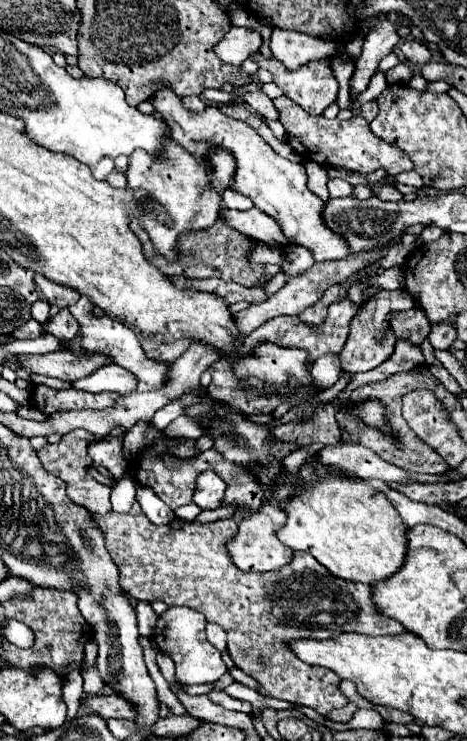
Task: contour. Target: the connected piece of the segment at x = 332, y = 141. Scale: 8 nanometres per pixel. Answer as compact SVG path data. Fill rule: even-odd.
M279 97L273 99L273 105L279 113L279 121L283 123L287 131L287 143L305 159L305 161L315 161L323 167L333 165L333 167L345 167L355 173L371 173L377 171L379 167L385 167L389 175L397 175L403 171L411 171L413 163L411 159L397 147L383 143L383 139L375 137L369 131L369 121L377 117L377 101L363 103L359 107L359 115L351 117L347 121L339 119L327 119L323 115L311 117L307 111L303 111L297 103L293 103L289 97Z

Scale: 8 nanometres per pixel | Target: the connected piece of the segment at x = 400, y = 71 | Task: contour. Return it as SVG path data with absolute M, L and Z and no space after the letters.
M399 63L399 65L395 65L393 69L385 71L385 79L387 79L389 85L391 85L391 83L403 83L403 81L407 81L411 75L413 75L411 69L409 69L407 65L403 65L403 63Z

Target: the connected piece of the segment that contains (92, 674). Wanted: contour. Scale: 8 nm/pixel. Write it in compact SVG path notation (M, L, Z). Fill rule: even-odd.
M95 667L89 669L89 671L85 671L83 677L85 677L85 681L83 681L83 695L85 695L85 697L99 695L105 683L103 683L103 679L99 677L99 673L95 671Z

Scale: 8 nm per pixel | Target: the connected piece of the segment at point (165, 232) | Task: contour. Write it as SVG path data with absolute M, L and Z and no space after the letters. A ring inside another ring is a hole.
M165 141L165 155L149 155L147 151L133 151L129 159L131 159L131 167L127 171L129 187L145 189L173 217L171 229L159 225L149 217L143 219L143 227L149 233L153 245L157 247L157 253L161 253L167 259L175 259L177 253L173 245L183 231L205 229L217 221L221 209L221 195L219 191L213 191L209 187L209 175L205 173L205 163L197 161L193 155L189 155L189 151L185 151L175 141Z

